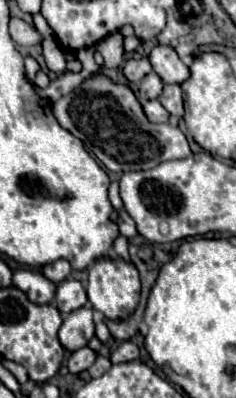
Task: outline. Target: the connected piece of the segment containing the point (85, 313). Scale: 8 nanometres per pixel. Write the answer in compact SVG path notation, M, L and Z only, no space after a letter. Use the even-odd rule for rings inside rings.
M82 306L78 310L72 310L64 316L64 322L60 326L58 338L66 350L78 350L88 344L88 340L94 336L94 322L92 322L92 310Z

